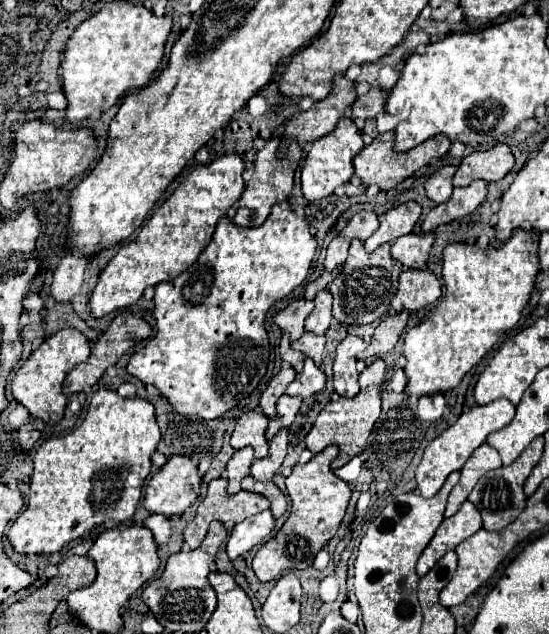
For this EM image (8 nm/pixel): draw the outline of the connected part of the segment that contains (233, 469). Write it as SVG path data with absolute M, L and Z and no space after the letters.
M245 447L241 451L235 451L235 455L227 463L227 481L229 481L229 493L241 491L241 479L249 475L253 463L253 449Z

